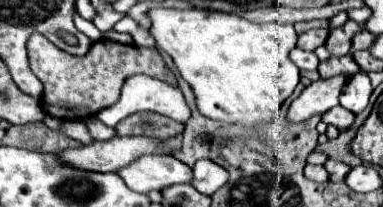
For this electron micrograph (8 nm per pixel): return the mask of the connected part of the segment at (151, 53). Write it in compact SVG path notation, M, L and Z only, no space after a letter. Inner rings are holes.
M38 32L28 38L26 48L30 68L44 84L44 94L40 100L42 110L58 120L84 120L92 114L98 114L102 108L116 104L124 80L134 74L146 74L168 84L176 84L174 74L166 68L156 48L138 48L130 44L102 40L96 42L86 56L80 58L60 52Z

